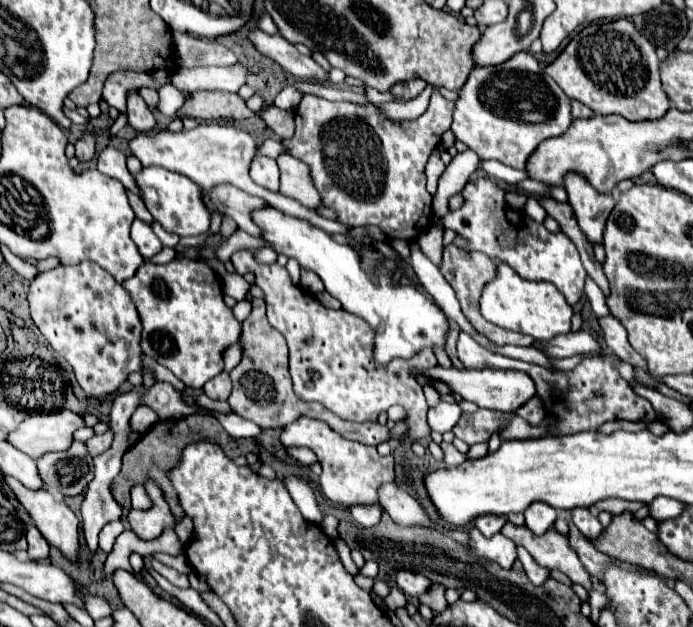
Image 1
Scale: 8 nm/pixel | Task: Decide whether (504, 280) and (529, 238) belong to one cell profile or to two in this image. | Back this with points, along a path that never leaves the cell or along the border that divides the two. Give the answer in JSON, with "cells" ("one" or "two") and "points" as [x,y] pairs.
{"cells":"two","points":[[497,262],[510,265],[527,281],[548,281],[552,283],[563,293],[567,303],[572,306]]}

